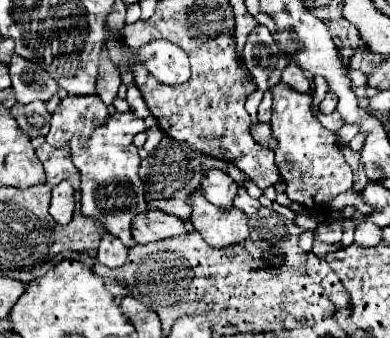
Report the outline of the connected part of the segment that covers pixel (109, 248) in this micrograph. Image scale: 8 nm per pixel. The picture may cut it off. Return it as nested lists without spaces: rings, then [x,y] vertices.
[[[103,234],[101,242],[99,242],[99,254],[97,260],[107,266],[107,268],[119,268],[125,264],[129,254],[129,248],[113,234]]]

